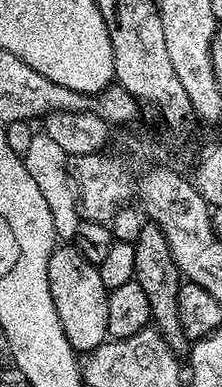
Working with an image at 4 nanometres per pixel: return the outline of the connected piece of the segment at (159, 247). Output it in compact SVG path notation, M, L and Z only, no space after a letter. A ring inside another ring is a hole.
M151 221L145 222L142 233L138 233L138 241L134 244L134 282L142 285L146 292L146 301L150 301L152 323L158 334L177 353L187 352L190 341L182 329L182 321L178 321L178 289L182 276L178 265L174 261L174 253L170 253L170 241L166 241L166 233L158 229L158 225Z

